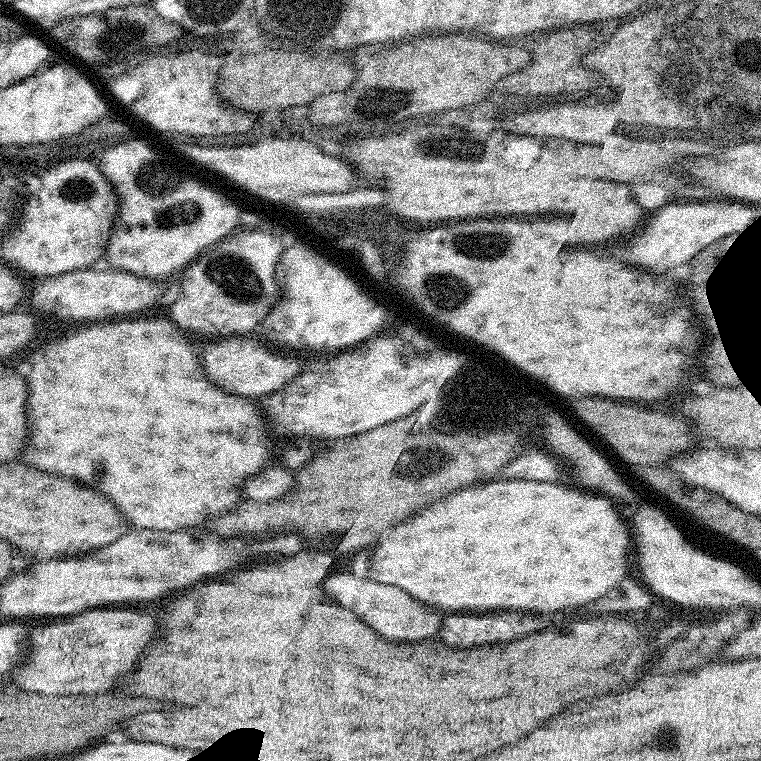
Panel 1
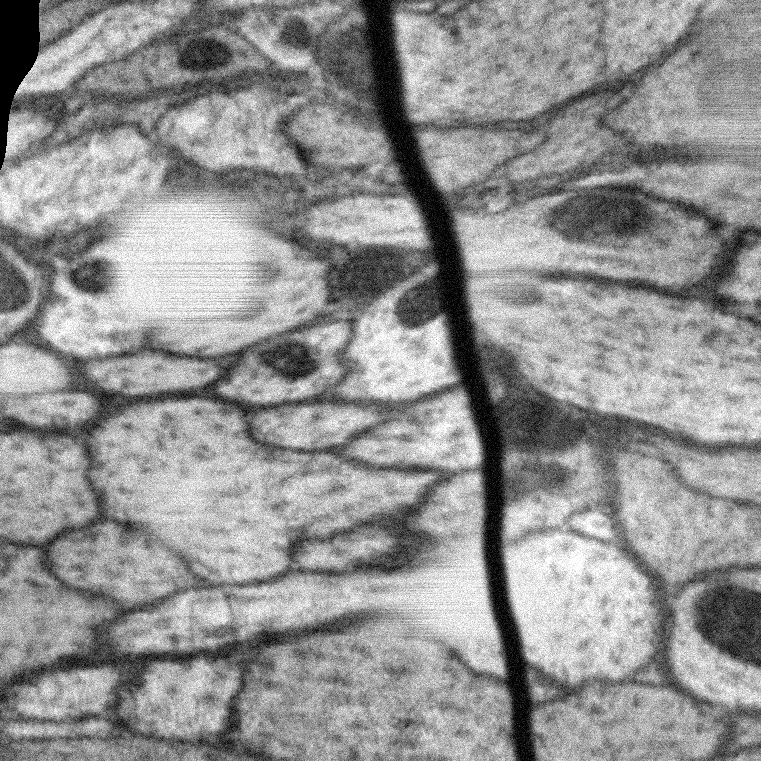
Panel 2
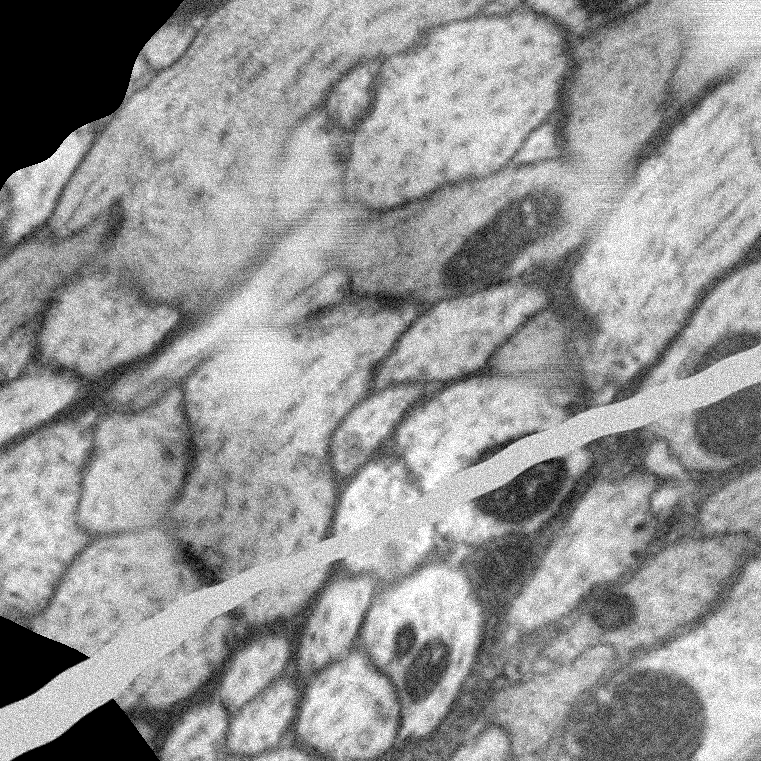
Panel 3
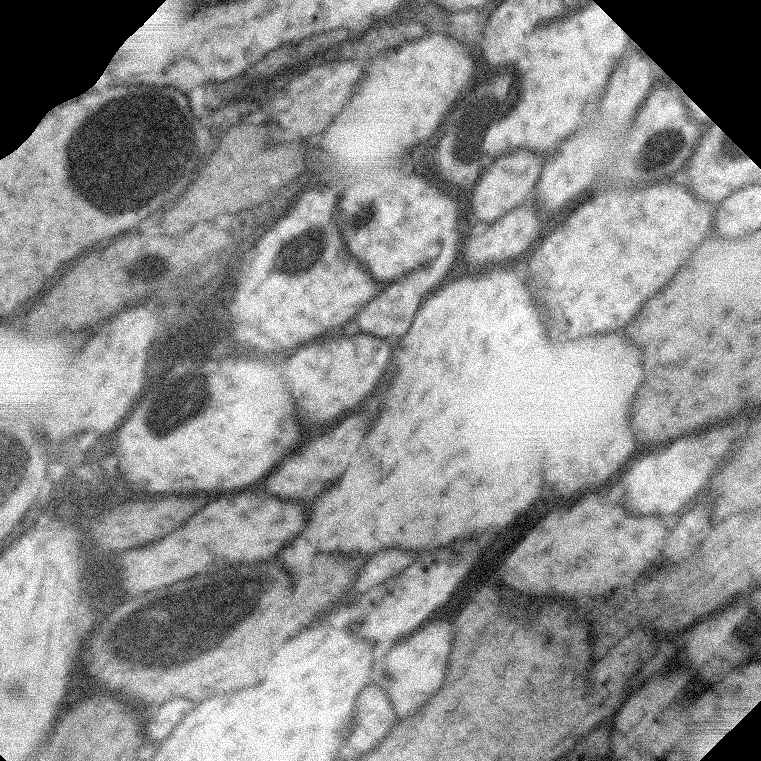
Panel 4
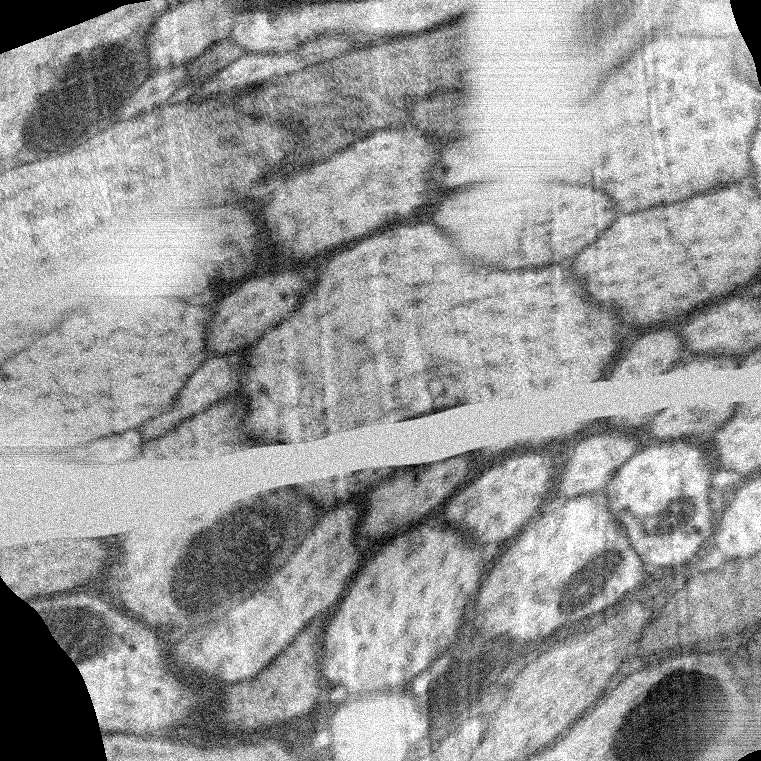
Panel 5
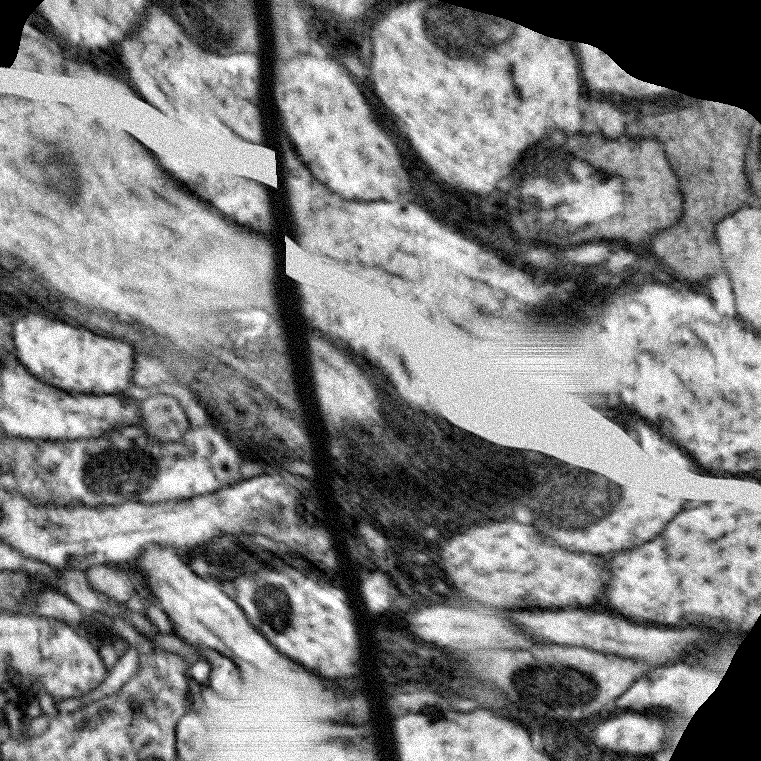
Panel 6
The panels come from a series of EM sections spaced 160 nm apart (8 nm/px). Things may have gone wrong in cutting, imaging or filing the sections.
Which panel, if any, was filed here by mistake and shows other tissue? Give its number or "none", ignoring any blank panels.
6

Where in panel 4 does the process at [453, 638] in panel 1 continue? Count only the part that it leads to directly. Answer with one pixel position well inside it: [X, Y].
[376, 716]

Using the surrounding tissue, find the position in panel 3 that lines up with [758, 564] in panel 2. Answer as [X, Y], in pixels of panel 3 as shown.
[645, 18]

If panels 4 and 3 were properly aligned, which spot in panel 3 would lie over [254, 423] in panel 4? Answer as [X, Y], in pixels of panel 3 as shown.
[458, 435]

